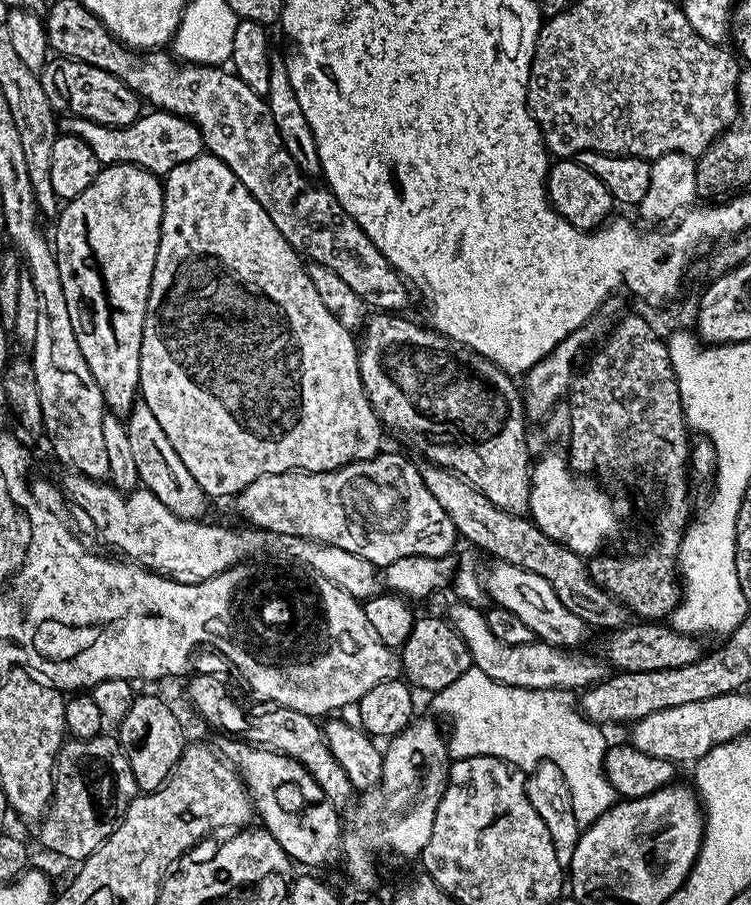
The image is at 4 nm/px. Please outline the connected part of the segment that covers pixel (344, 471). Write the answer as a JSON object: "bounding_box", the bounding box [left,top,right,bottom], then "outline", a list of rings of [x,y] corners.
{"bounding_box":[234,450,458,566],"outline":[[[388,450],[381,451],[373,460],[356,460],[333,472],[283,472],[263,476],[237,492],[234,503],[251,527],[263,528],[265,532],[294,534],[303,540],[327,544],[329,548],[350,550],[350,554],[358,554],[377,566],[387,566],[412,555],[446,556],[458,544],[458,533],[454,522],[450,522],[450,514],[446,514],[446,510],[438,506],[434,494],[426,490],[419,467]]]}

